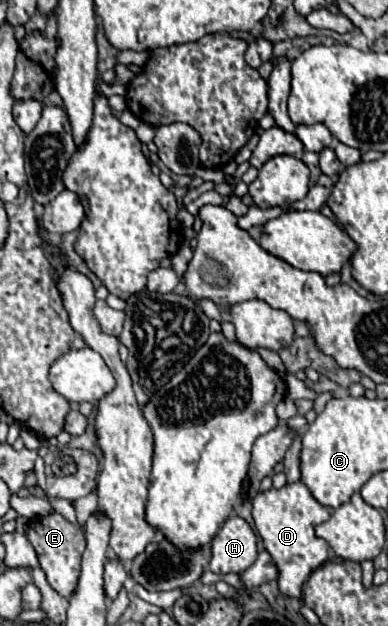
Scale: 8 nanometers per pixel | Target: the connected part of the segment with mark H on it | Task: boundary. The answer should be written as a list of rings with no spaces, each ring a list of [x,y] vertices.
[[[230,516],[212,540],[208,568],[214,574],[240,574],[256,560],[256,534],[240,516]]]

